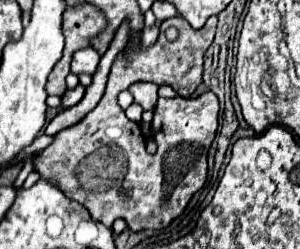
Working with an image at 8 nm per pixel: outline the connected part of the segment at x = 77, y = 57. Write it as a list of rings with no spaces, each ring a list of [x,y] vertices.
[[[92,47],[80,49],[72,55],[72,73],[76,73],[76,75],[80,75],[80,73],[94,75],[94,71],[98,67],[98,61],[100,61],[100,55]]]

